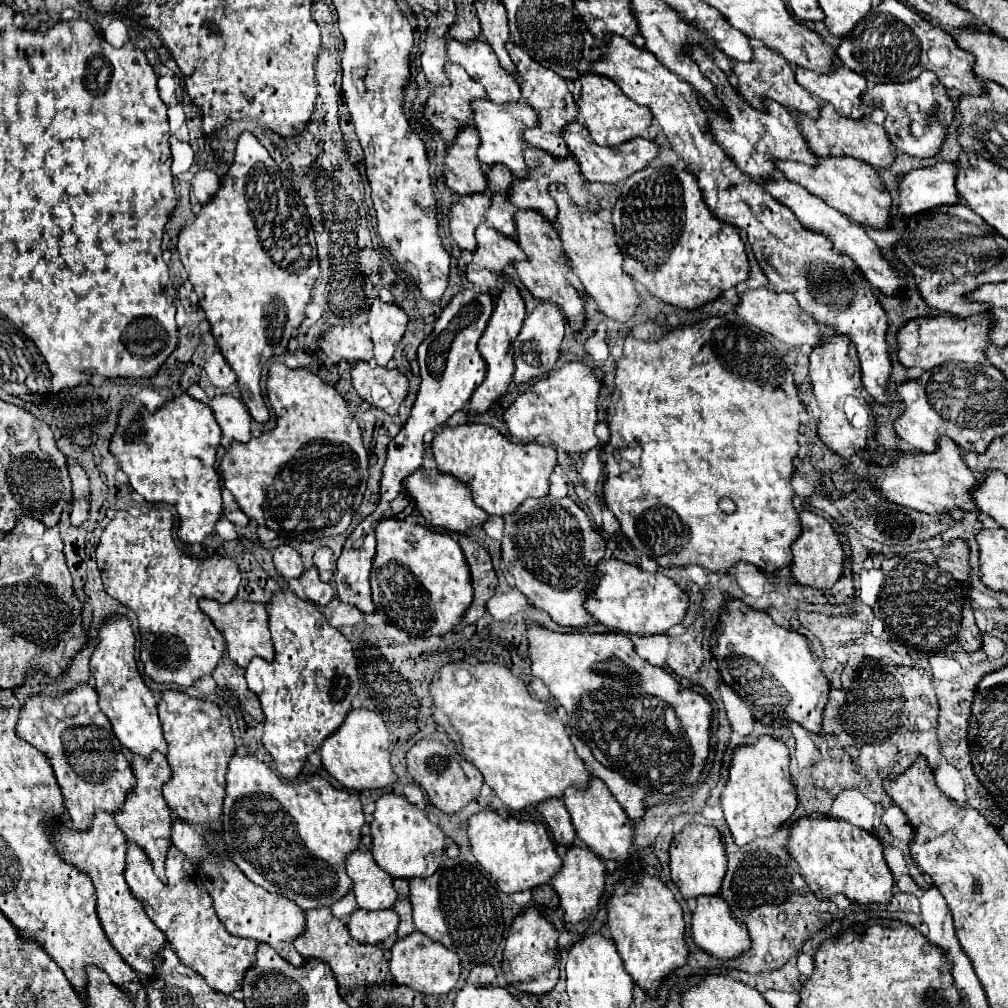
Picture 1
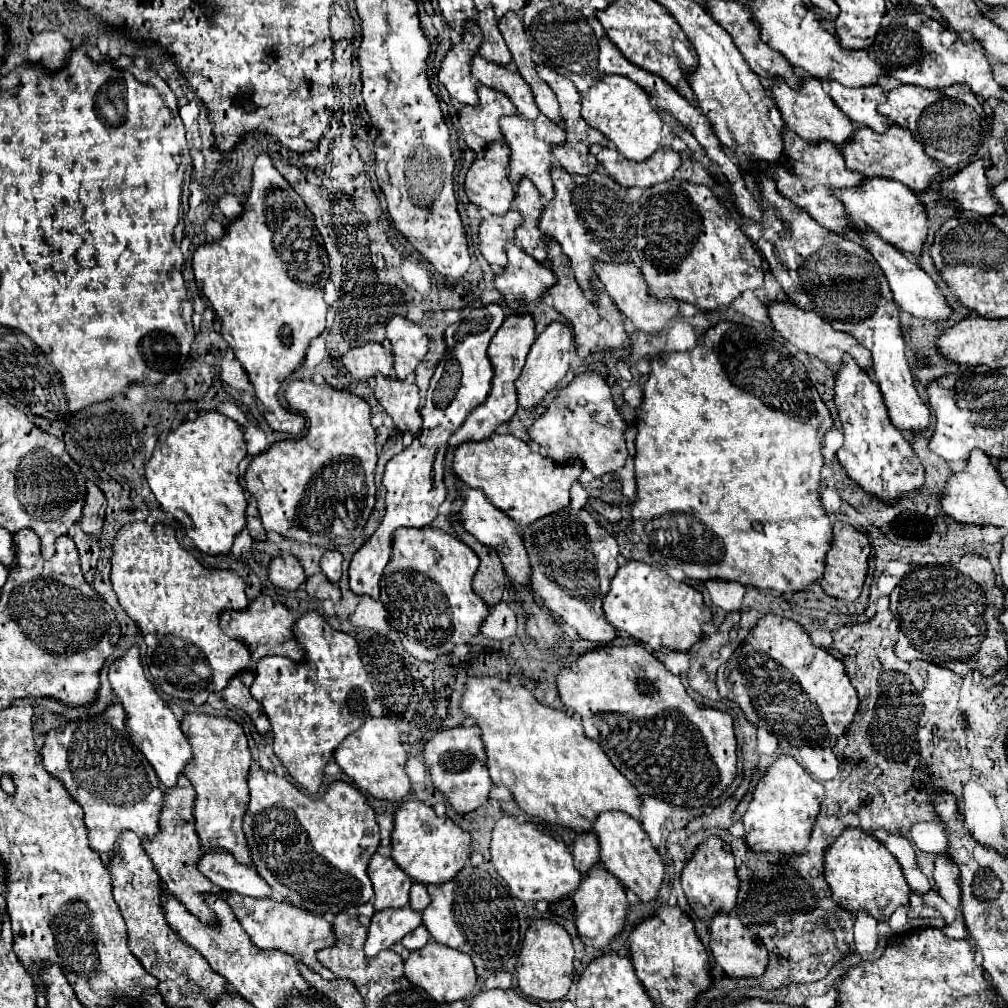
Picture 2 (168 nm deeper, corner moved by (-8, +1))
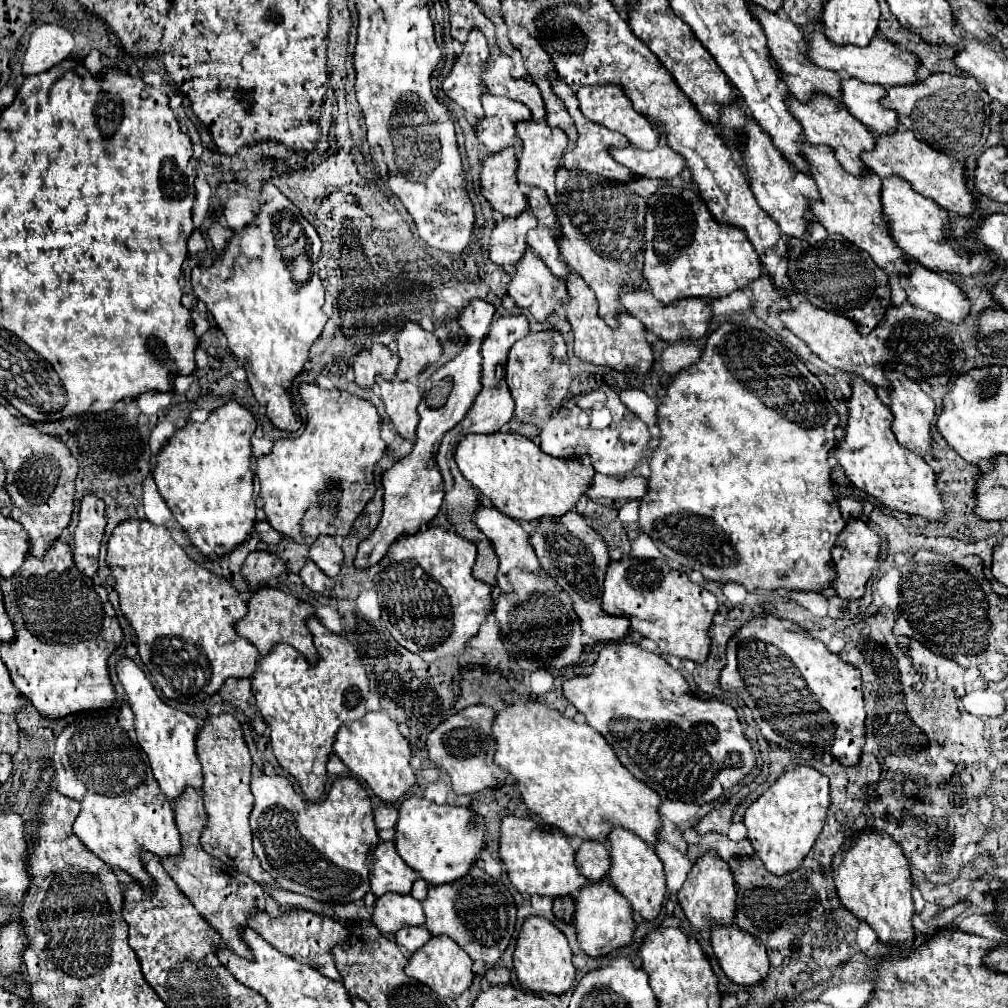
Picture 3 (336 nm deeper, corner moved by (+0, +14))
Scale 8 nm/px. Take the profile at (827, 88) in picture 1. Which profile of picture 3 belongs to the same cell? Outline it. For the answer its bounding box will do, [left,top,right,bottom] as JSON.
[841,79,897,133]

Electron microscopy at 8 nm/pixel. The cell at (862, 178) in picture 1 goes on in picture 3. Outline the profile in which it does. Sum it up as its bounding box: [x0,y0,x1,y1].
[881,177,989,275]

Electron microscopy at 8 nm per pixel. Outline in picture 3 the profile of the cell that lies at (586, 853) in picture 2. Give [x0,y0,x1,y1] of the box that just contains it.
[575,841,611,881]

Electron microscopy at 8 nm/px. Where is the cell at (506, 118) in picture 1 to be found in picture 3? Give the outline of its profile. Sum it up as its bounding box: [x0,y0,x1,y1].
[517,119,569,203]

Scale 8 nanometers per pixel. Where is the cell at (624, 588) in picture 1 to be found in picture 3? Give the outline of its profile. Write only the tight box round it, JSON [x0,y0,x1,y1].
[601,557,719,663]

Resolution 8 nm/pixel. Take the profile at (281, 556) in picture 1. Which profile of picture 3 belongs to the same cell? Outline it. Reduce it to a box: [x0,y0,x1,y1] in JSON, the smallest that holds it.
[243,551,285,591]

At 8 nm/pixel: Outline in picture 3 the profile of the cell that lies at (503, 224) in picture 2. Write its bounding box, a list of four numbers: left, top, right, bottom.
[489,211,537,267]

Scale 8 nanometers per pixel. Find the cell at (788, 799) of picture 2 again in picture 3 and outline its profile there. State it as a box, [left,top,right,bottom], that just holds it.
[743,765,829,875]

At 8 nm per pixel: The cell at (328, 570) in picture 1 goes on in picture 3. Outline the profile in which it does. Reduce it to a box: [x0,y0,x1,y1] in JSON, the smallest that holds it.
[309,535,343,577]

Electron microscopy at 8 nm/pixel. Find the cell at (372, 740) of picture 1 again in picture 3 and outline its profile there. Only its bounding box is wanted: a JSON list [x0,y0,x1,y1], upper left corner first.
[333,711,415,803]

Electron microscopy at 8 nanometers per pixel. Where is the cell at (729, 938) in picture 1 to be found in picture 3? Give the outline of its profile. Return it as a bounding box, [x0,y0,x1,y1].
[711,925,769,987]

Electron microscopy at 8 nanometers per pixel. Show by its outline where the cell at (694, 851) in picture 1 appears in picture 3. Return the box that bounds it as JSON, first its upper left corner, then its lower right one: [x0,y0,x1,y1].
[677,851,735,929]

